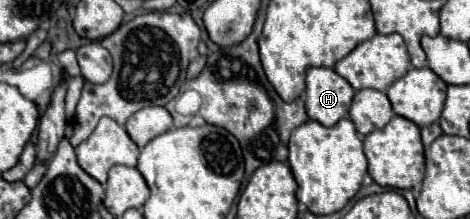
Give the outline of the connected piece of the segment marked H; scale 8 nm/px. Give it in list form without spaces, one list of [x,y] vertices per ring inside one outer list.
[[[311,67],[307,71],[305,109],[309,119],[325,127],[347,117],[355,89],[329,67]]]

